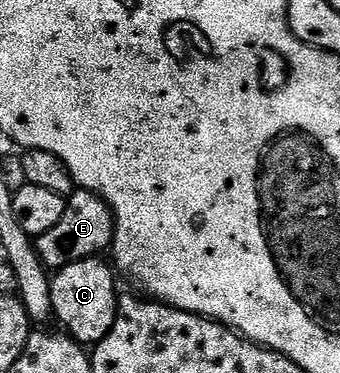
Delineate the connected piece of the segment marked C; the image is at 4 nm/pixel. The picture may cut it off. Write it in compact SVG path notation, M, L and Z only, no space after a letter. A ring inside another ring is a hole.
M96 256L76 261L56 270L51 277L53 317L61 320L60 328L82 347L96 347L109 334L117 318L119 292L113 282L115 273L101 260Z

